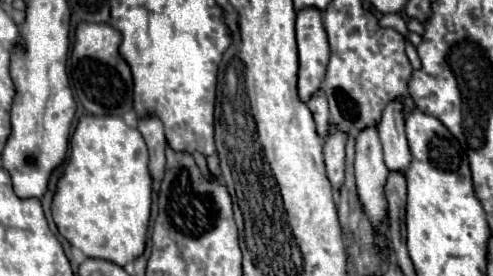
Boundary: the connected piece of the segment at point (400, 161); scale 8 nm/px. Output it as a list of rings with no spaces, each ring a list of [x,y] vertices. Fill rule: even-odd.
[[[399,100],[391,102],[383,110],[383,118],[379,124],[379,140],[383,144],[383,158],[391,172],[405,174],[411,162],[411,152],[405,138],[405,120],[403,106]]]

